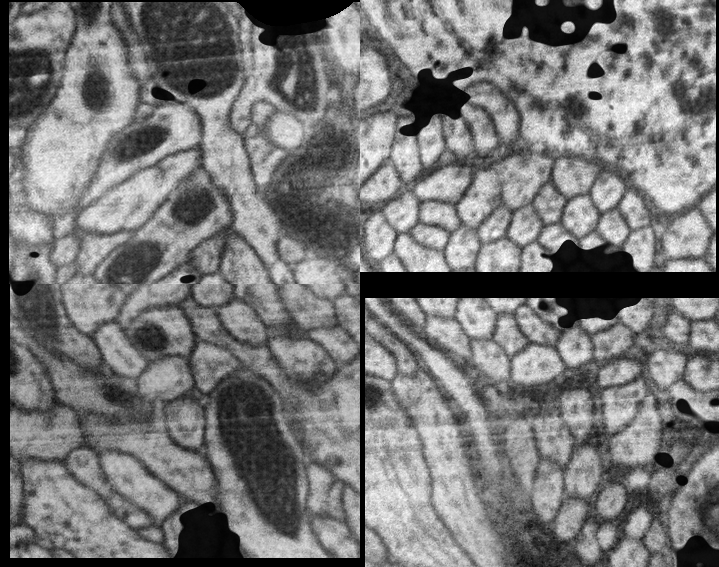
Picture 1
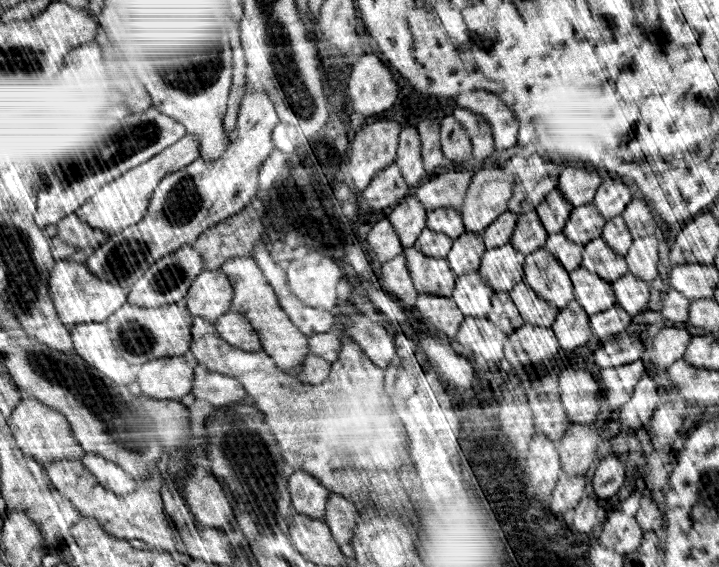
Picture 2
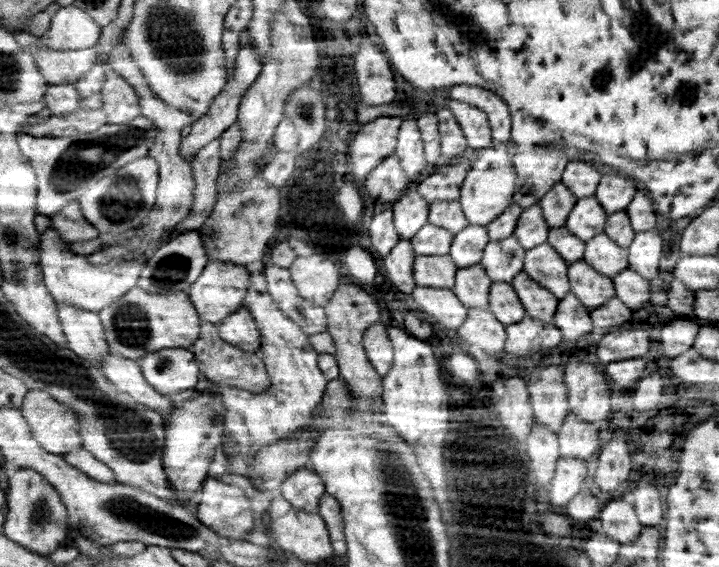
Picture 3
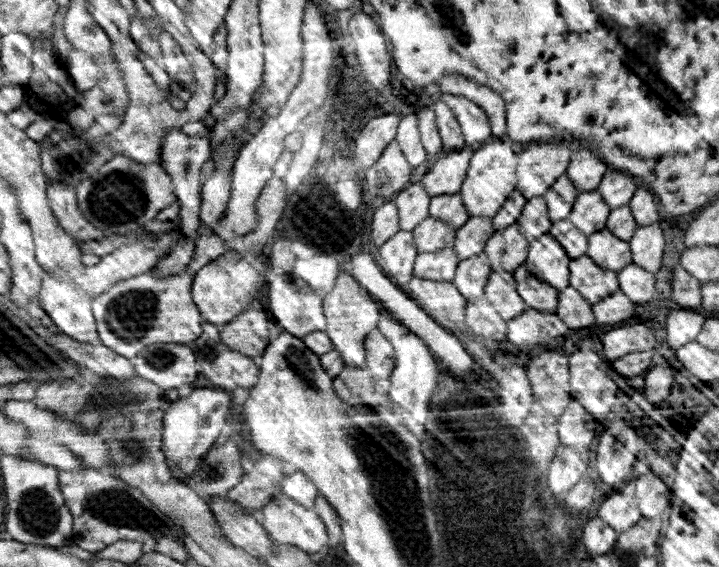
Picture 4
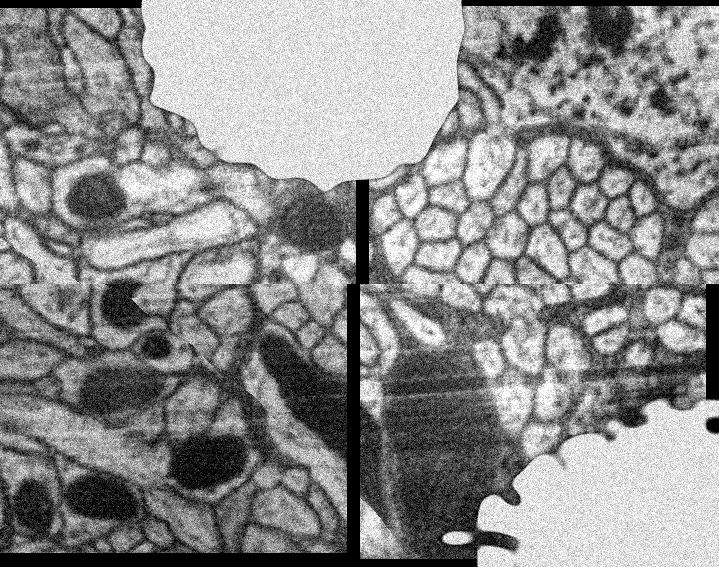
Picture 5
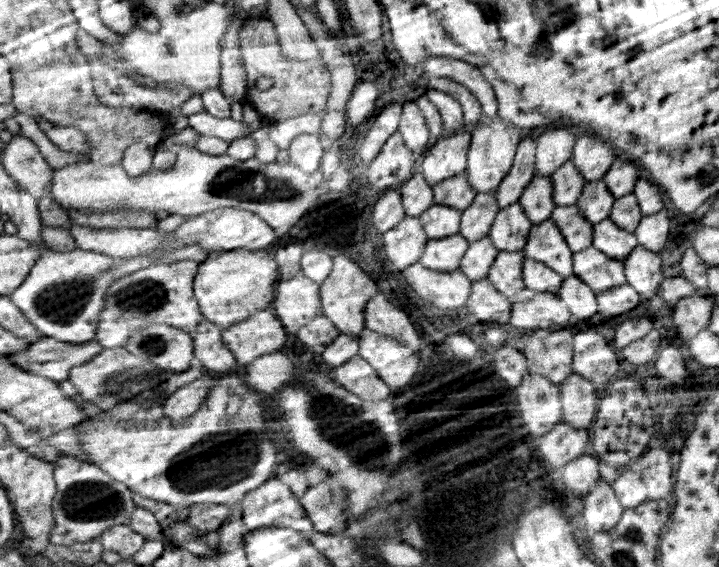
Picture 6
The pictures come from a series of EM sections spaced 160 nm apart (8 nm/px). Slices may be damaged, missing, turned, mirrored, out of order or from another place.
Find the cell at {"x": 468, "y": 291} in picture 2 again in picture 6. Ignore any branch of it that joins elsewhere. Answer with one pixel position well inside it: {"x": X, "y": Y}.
{"x": 480, "y": 255}

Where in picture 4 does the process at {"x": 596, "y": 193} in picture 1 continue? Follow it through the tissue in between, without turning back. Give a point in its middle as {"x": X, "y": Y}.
{"x": 616, "y": 189}

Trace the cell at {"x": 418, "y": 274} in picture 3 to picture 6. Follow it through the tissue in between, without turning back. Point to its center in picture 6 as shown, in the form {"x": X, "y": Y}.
{"x": 444, "y": 255}

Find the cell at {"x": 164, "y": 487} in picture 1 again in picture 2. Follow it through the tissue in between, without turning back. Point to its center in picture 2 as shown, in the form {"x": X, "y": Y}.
{"x": 112, "y": 476}

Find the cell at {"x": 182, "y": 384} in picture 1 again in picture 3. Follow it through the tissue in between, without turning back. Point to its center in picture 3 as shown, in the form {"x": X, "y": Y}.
{"x": 169, "y": 371}

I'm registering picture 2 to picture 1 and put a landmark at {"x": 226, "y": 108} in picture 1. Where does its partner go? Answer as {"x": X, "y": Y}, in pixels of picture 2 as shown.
{"x": 218, "y": 106}

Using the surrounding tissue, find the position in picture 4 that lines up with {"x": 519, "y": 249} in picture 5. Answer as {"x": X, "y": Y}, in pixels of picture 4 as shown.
{"x": 521, "y": 253}

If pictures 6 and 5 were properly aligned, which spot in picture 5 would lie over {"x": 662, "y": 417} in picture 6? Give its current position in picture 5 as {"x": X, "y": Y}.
{"x": 637, "y": 399}

